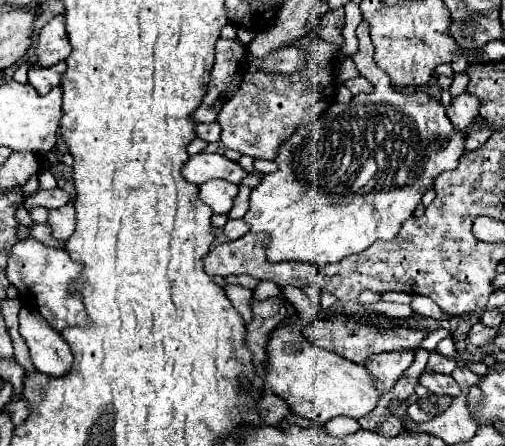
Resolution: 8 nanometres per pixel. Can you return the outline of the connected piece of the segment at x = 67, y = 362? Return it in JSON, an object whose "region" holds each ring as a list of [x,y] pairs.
{"region":[[[20,309],[20,335],[24,337],[34,367],[50,377],[64,377],[72,371],[74,355],[64,337],[54,331],[36,309]]]}

